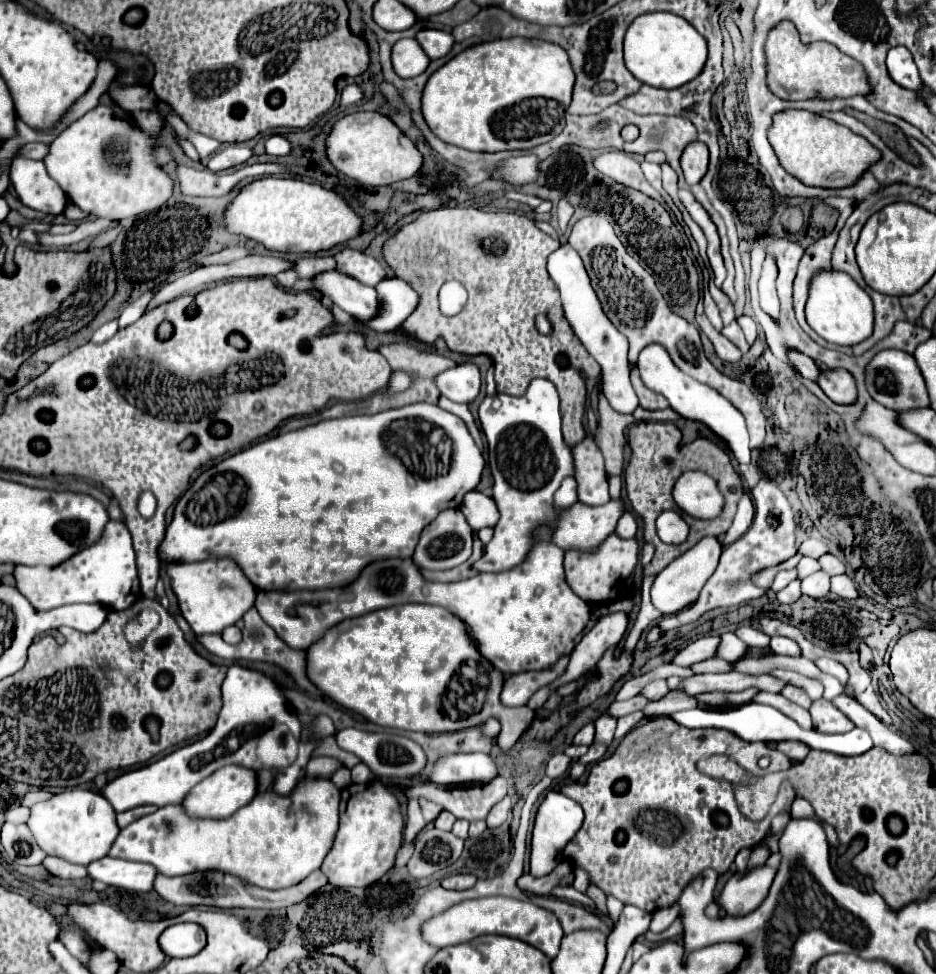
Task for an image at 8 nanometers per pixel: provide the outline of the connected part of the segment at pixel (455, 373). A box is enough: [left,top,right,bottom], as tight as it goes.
[436,362,482,404]

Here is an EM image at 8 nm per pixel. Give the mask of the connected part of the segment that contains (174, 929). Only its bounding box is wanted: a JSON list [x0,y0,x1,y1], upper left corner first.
[160,924,206,958]

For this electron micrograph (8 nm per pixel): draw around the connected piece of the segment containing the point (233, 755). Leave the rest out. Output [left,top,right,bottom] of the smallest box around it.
[100,664,300,812]

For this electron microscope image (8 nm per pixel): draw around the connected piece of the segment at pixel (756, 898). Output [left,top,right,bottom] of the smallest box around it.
[720,866,776,916]

